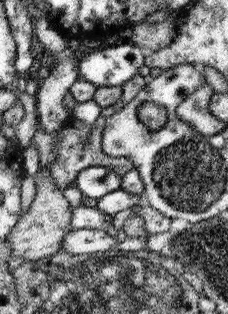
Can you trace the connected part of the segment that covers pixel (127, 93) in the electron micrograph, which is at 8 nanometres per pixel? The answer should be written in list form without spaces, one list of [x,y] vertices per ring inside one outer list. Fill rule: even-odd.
[[[135,75],[132,79],[129,79],[127,83],[122,84],[123,94],[122,97],[117,100],[115,104],[102,108],[101,113],[97,116],[96,125],[89,131],[86,125],[81,120],[73,120],[73,124],[69,126],[64,125],[54,131],[53,133],[47,133],[42,128],[36,131],[34,141],[37,144],[37,152],[40,153],[40,168],[48,167],[48,172],[51,174],[51,178],[55,180],[55,184],[58,190],[63,192],[71,183],[75,183],[77,174],[85,168],[93,166],[103,166],[105,168],[113,169],[117,175],[122,177],[133,169],[133,162],[128,157],[111,157],[103,150],[103,137],[104,129],[107,127],[107,121],[111,116],[119,112],[126,104],[129,104],[135,96],[141,91],[141,88],[148,84],[149,77],[142,75]],[[60,135],[60,138],[56,140],[56,137]]]

